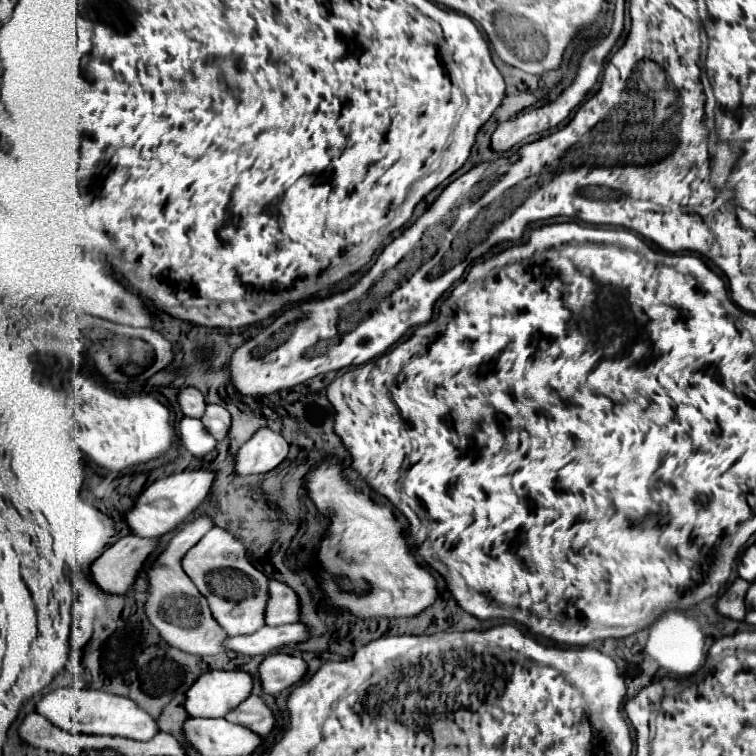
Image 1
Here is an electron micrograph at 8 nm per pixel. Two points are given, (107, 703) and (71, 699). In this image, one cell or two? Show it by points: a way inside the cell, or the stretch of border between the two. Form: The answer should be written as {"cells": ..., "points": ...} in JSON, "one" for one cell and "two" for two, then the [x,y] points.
{"cells":"one","points":[[83,699]]}

